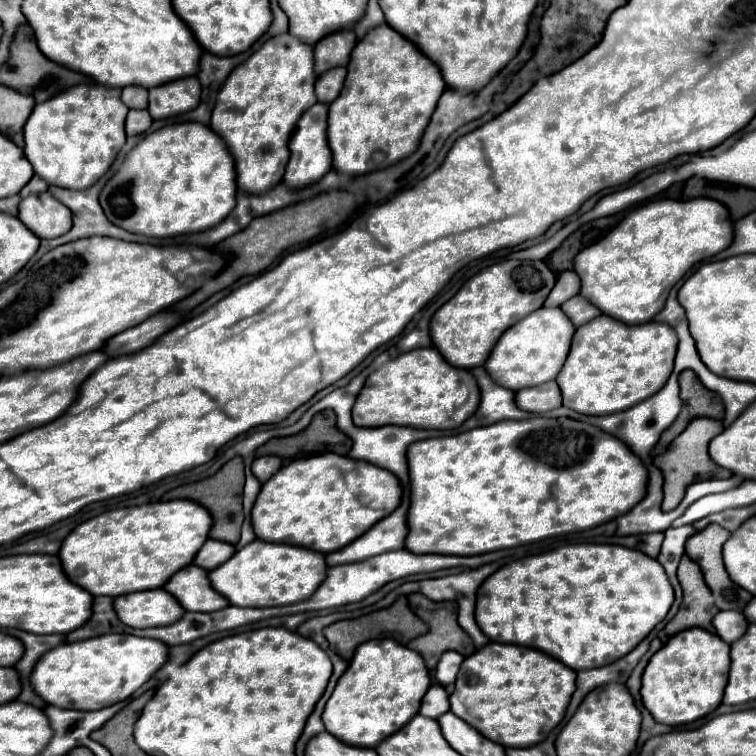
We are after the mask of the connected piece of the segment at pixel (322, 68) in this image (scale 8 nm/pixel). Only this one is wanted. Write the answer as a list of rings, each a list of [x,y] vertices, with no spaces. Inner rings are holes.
[[[338,31],[338,35],[328,35],[318,41],[314,47],[314,73],[322,75],[332,67],[346,67],[354,45],[354,31]]]

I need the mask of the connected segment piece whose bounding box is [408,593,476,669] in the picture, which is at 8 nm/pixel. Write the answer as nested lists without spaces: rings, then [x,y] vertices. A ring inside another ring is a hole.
[[[412,593],[412,595],[408,595],[408,603],[410,603],[410,609],[412,609],[424,623],[430,625],[430,629],[428,629],[426,635],[420,635],[420,637],[416,637],[414,641],[408,643],[410,649],[418,651],[418,653],[424,657],[424,663],[426,663],[428,669],[434,669],[434,667],[436,667],[436,663],[438,663],[438,659],[440,659],[440,655],[442,655],[444,651],[458,651],[458,653],[464,655],[464,657],[468,657],[468,655],[472,655],[472,653],[476,651],[472,639],[466,635],[466,631],[462,631],[462,627],[458,627],[458,621],[456,621],[456,617],[458,617],[458,613],[456,613],[456,603],[450,603],[450,601],[446,601],[446,603],[434,603],[434,601],[426,599],[422,593]]]

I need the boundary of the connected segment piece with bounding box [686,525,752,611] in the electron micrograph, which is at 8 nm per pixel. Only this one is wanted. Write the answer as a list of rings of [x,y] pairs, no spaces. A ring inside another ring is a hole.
[[[708,525],[704,531],[698,531],[686,541],[686,555],[690,559],[696,559],[702,567],[706,585],[712,591],[714,603],[720,611],[734,609],[742,611],[752,595],[730,581],[724,563],[722,563],[722,545],[730,537],[730,533],[724,527]]]

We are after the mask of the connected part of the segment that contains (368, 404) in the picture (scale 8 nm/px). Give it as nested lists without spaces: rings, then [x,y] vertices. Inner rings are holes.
[[[436,347],[412,349],[408,353],[390,359],[380,369],[376,369],[368,379],[358,399],[352,407],[352,419],[360,427],[380,427],[380,425],[406,425],[418,429],[456,429],[460,427],[474,411],[478,409],[478,383],[474,383],[474,375],[470,371],[462,371],[460,367],[450,367],[442,355],[438,355]]]

